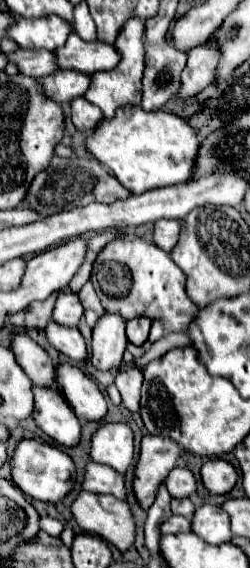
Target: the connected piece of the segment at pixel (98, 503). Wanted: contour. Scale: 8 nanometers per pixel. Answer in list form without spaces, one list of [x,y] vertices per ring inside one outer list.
[[[81,490],[71,504],[71,512],[81,530],[101,536],[119,550],[127,550],[135,540],[135,522],[125,500]]]

